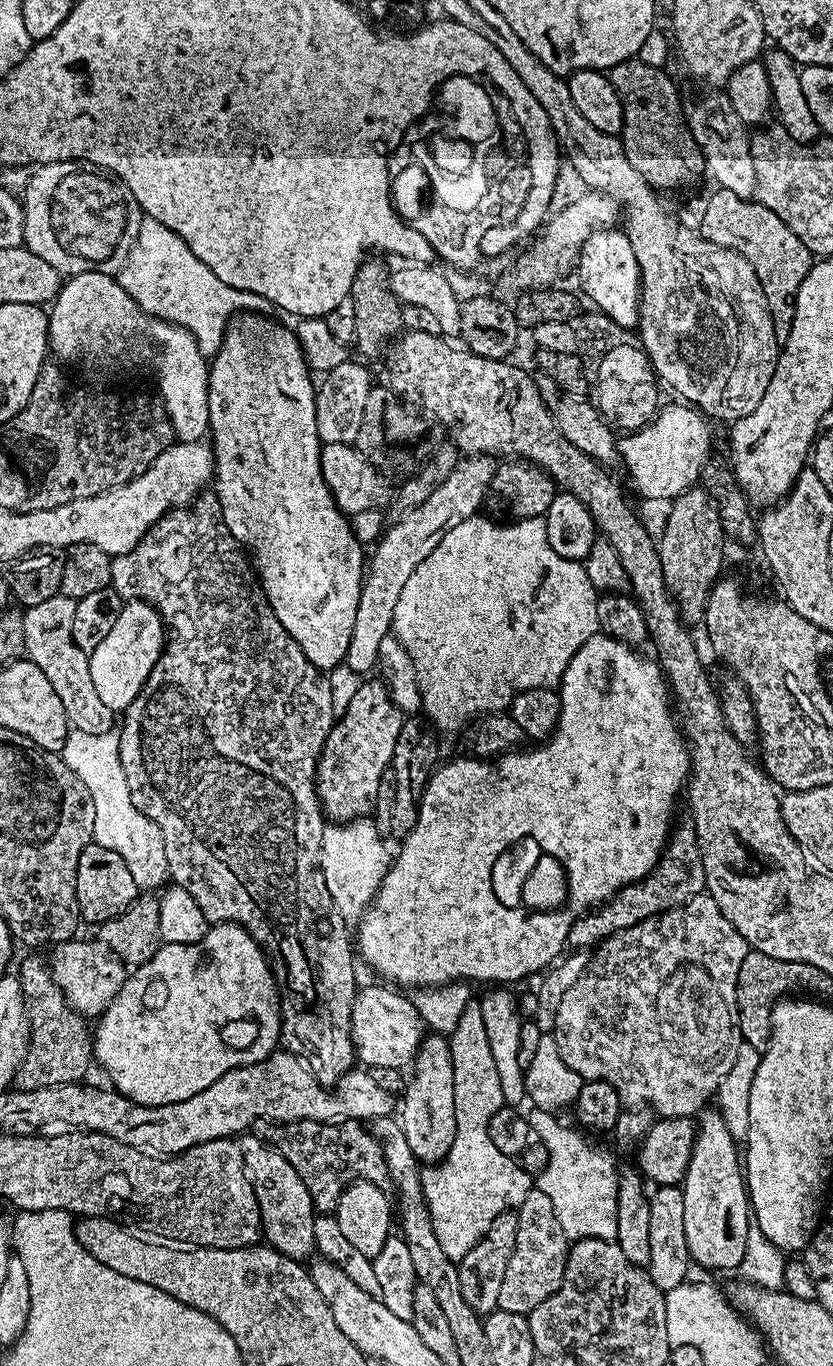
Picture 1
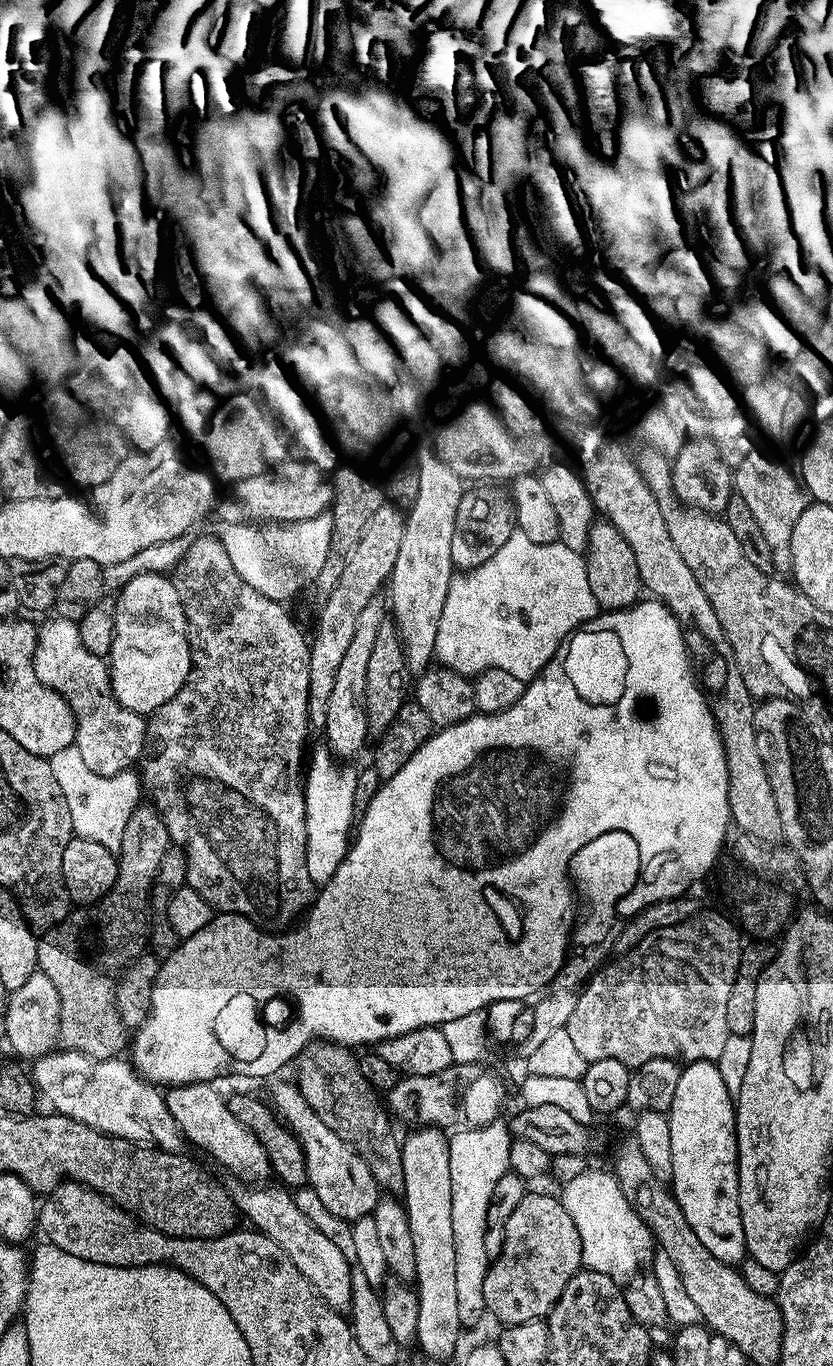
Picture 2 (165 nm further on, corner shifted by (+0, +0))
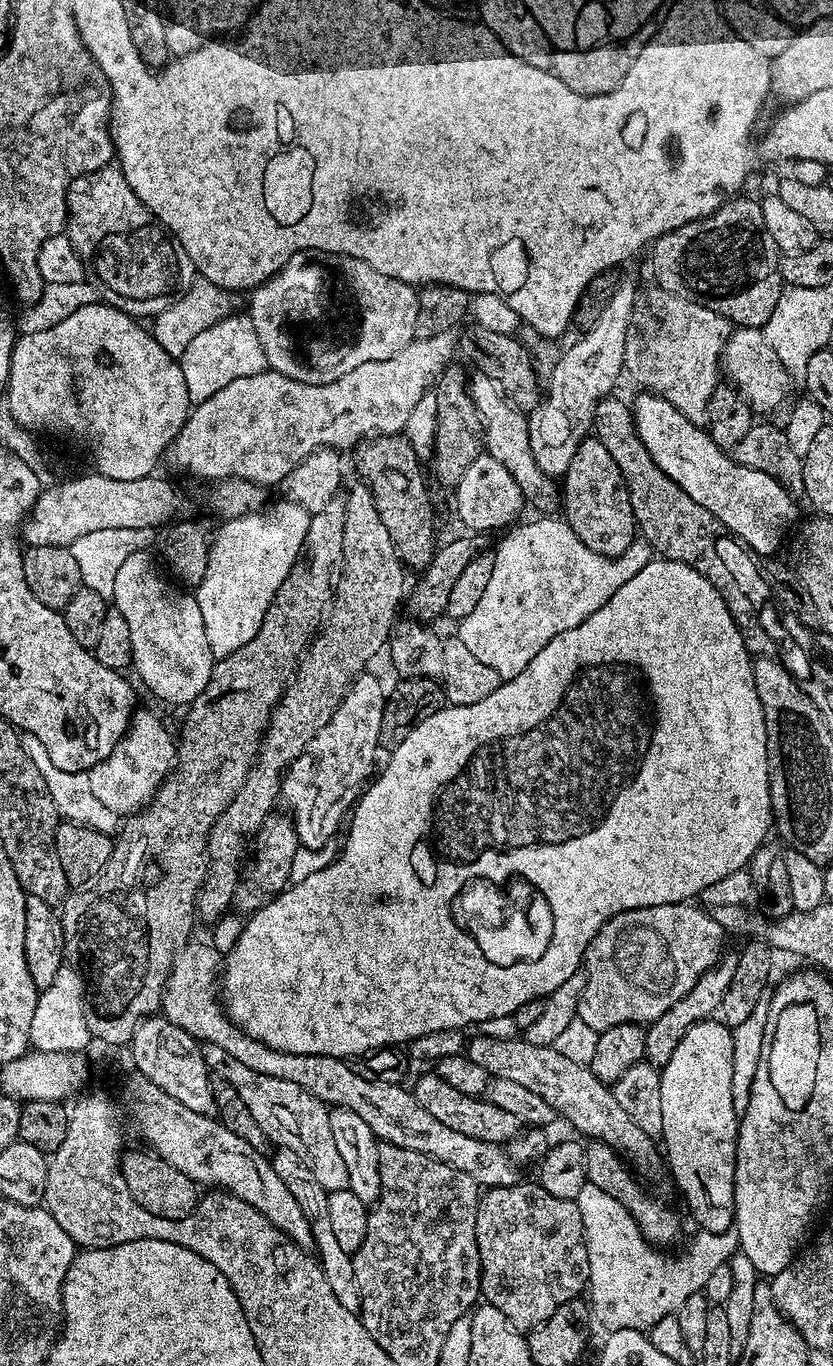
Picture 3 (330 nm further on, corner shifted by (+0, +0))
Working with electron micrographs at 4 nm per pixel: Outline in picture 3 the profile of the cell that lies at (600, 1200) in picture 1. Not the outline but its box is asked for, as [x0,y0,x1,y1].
[575,1182,740,1330]

